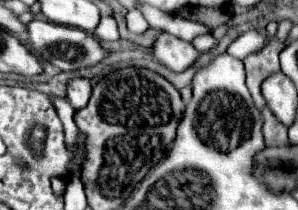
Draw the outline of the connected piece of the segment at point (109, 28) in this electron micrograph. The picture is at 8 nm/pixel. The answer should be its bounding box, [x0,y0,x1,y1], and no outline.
[93,16,119,42]

